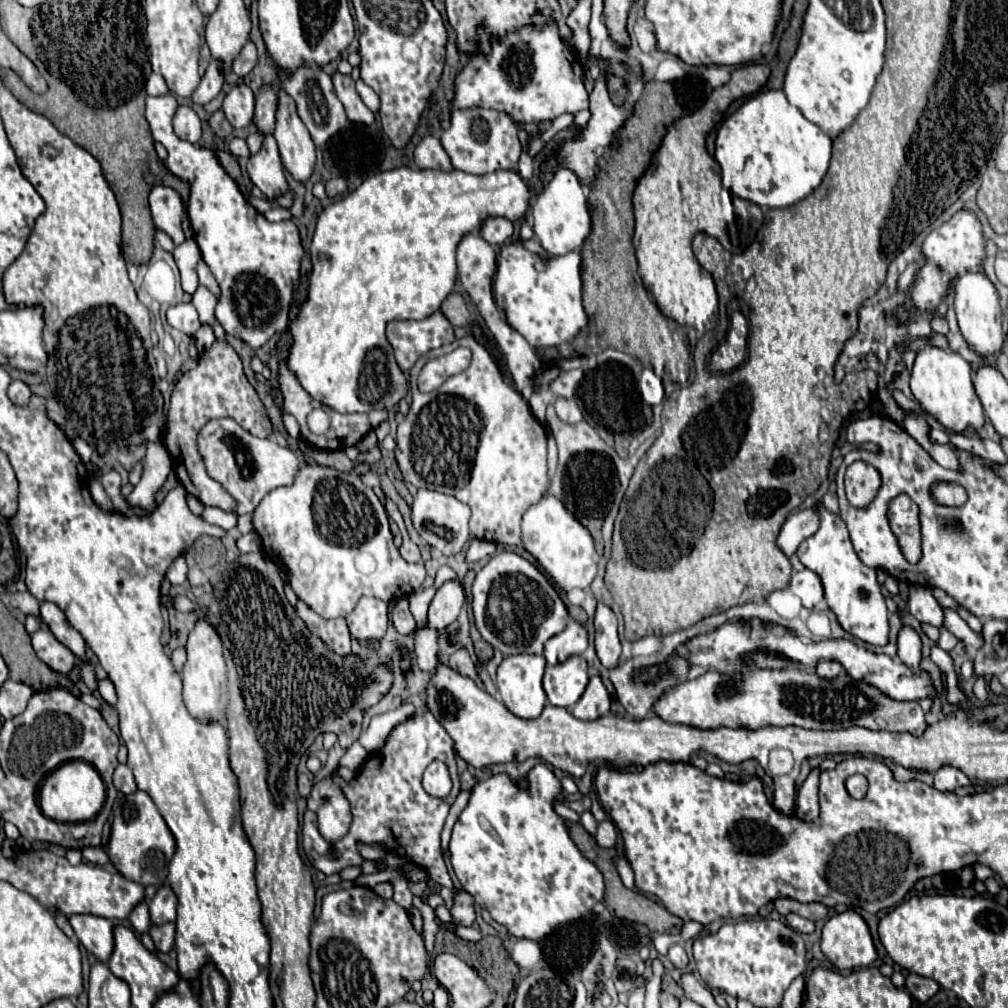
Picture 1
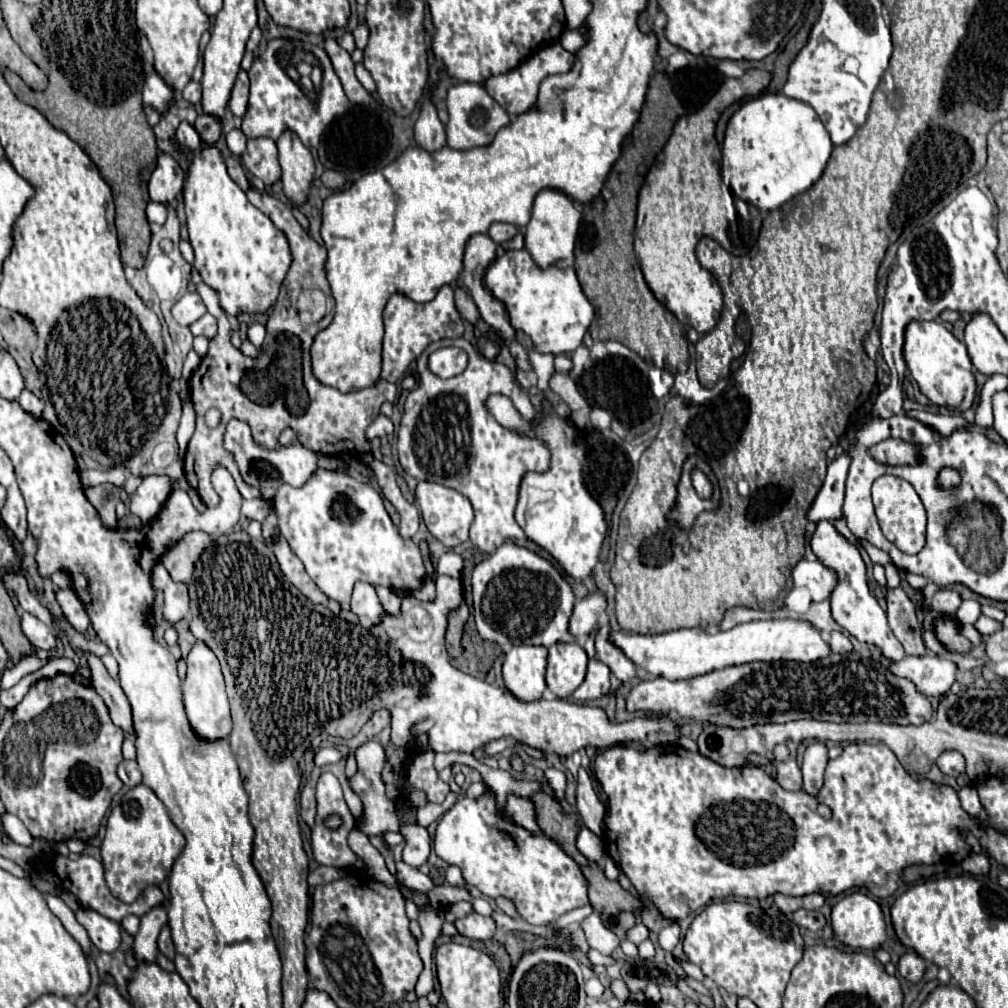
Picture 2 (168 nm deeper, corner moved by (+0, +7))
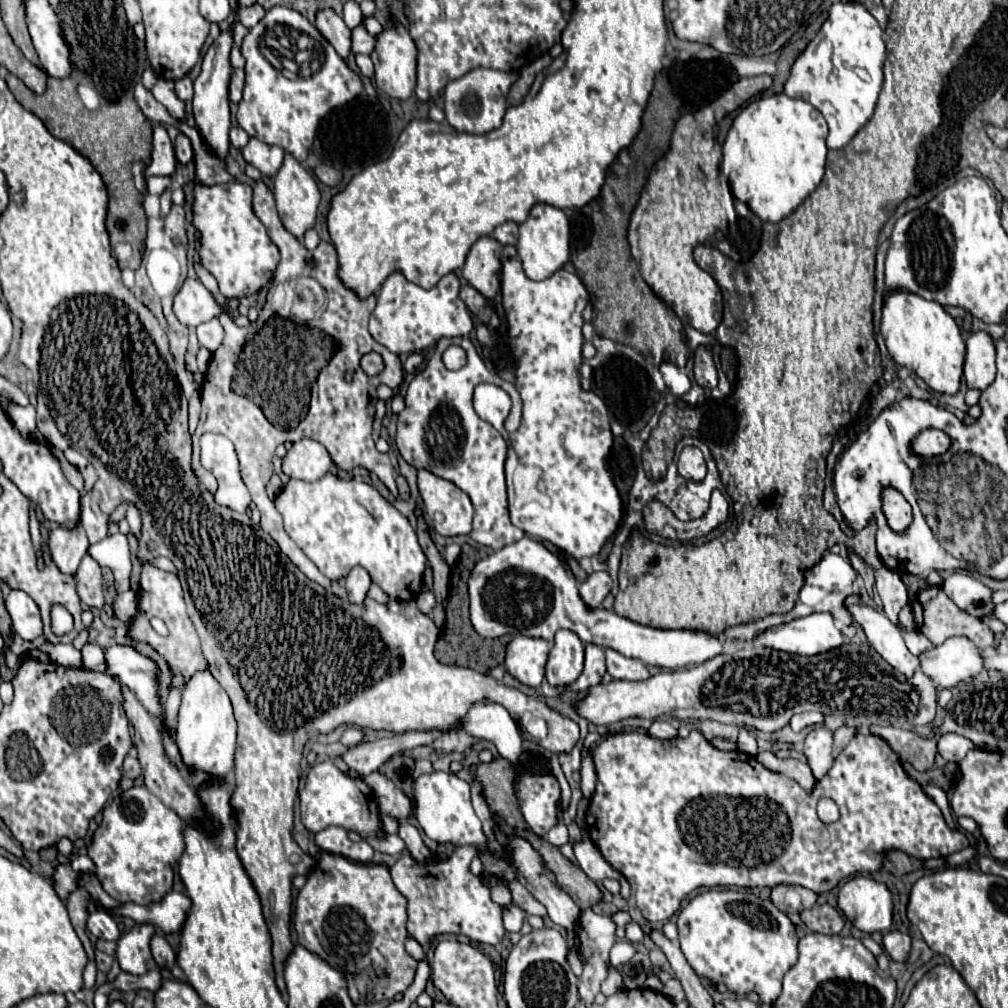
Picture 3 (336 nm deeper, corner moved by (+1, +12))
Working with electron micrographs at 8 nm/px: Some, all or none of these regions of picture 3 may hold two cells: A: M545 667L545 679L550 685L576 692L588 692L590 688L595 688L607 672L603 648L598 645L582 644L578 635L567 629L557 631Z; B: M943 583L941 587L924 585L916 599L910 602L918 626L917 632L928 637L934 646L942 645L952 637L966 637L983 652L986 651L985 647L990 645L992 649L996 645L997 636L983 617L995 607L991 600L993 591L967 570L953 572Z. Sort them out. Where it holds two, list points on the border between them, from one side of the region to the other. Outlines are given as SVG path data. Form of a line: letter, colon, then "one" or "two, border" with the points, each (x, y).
A: two, border (585, 644), (582, 670), (568, 688)
B: two, border (941, 587), (943, 592), (959, 608), (982, 619)

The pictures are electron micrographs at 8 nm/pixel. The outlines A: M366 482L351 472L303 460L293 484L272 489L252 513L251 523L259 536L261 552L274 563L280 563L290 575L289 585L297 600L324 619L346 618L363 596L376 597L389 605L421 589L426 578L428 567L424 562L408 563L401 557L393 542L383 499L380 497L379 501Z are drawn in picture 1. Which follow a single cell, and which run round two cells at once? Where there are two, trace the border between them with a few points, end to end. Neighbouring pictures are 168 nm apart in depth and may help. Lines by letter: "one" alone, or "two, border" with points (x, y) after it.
A: one

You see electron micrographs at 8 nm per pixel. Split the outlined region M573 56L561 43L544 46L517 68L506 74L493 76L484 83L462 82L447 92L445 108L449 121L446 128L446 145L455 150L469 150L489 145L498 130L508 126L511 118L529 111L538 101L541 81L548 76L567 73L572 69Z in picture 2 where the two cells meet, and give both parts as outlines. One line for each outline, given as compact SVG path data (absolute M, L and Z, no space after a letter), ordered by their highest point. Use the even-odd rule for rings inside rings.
M554 43L544 46L542 50L536 52L525 62L522 62L517 68L514 68L506 74L493 76L484 82L489 91L489 95L495 99L513 118L518 114L524 114L529 111L531 106L538 101L538 93L540 92L541 81L548 76L555 74L567 73L572 69L573 56L569 51L565 50L561 43Z
M462 82L451 86L447 92L445 108L449 121L446 128L446 145L455 150L469 150L489 145L498 130L508 126L511 117L492 96L484 83Z

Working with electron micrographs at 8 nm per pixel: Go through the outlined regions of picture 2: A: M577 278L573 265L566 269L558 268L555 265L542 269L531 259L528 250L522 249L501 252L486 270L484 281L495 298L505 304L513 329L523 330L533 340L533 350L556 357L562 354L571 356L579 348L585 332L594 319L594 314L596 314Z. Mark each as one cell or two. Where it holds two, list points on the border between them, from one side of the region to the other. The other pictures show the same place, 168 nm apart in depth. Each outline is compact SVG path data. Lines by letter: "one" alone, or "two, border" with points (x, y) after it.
A: one

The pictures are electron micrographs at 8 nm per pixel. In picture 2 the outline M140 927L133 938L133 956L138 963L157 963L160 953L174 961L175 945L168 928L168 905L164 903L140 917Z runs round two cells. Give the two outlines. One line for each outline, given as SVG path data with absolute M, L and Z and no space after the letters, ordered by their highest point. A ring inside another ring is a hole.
M164 903L162 906L157 906L153 910L149 910L147 914L140 917L140 927L133 938L133 956L138 963L157 963L159 954L158 936L165 925L168 925L168 905Z
M165 925L159 936L158 936L158 949L162 956L168 958L168 960L174 961L176 956L175 945L173 944L173 939L171 937L170 928Z

